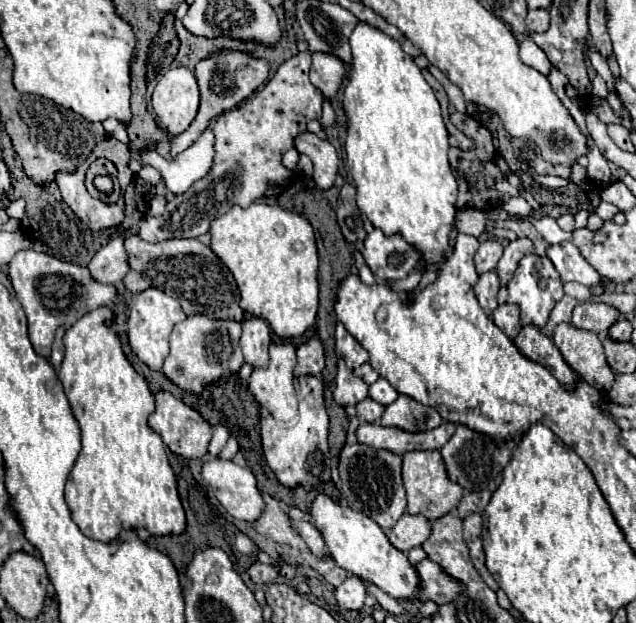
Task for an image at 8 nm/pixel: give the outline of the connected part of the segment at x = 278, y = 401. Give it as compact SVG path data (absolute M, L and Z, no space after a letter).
M272 343L268 367L254 369L250 375L250 393L272 413L276 421L288 421L296 417L298 401L292 385L294 367L296 347L292 343Z

